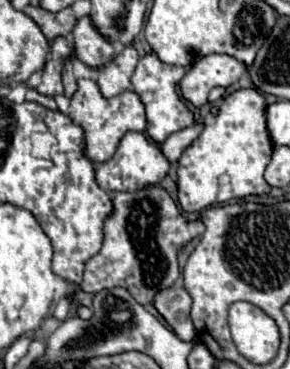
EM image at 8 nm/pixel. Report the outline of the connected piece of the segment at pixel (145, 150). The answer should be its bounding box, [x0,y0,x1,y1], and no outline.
[97,131,171,193]

